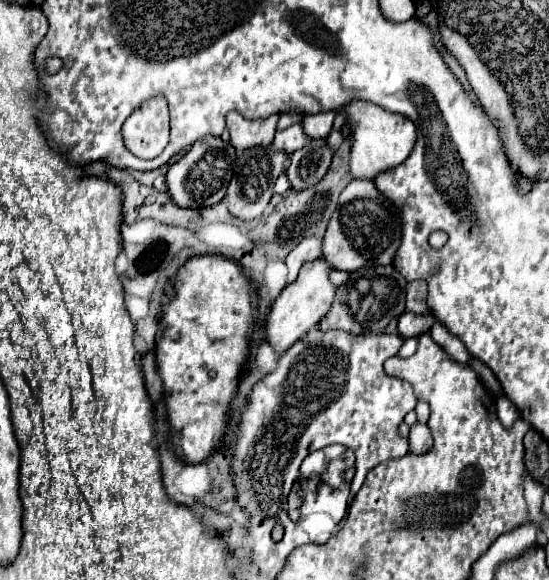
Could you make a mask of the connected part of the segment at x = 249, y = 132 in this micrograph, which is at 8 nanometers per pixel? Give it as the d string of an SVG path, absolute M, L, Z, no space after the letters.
M228 113L226 127L230 131L230 143L236 149L248 149L254 145L270 145L276 133L278 115L270 115L268 119L244 119L240 113Z

